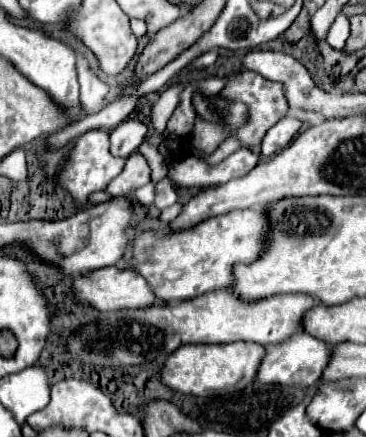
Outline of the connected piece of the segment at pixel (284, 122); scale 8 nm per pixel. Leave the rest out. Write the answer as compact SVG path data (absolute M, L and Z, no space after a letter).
M283 116L263 136L263 140L261 140L261 156L269 158L275 152L281 152L281 148L287 148L291 144L291 140L295 138L295 134L299 132L301 126L303 126L303 122L299 118L295 118L295 116Z

